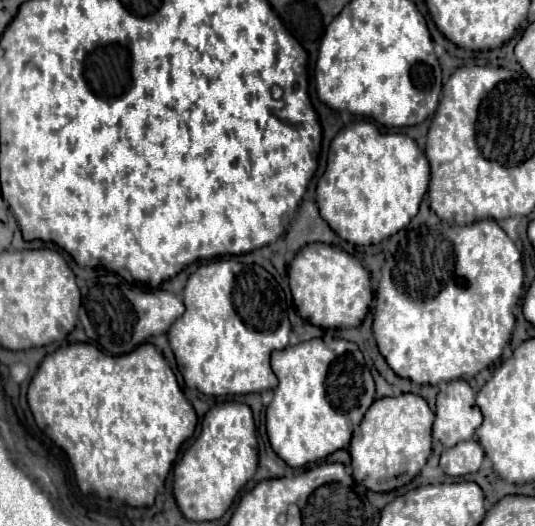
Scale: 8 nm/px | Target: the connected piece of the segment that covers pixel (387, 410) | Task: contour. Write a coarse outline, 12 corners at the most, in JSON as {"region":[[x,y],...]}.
{"region":[[422,396],[376,400],[350,442],[356,482],[408,484],[432,452]]}

